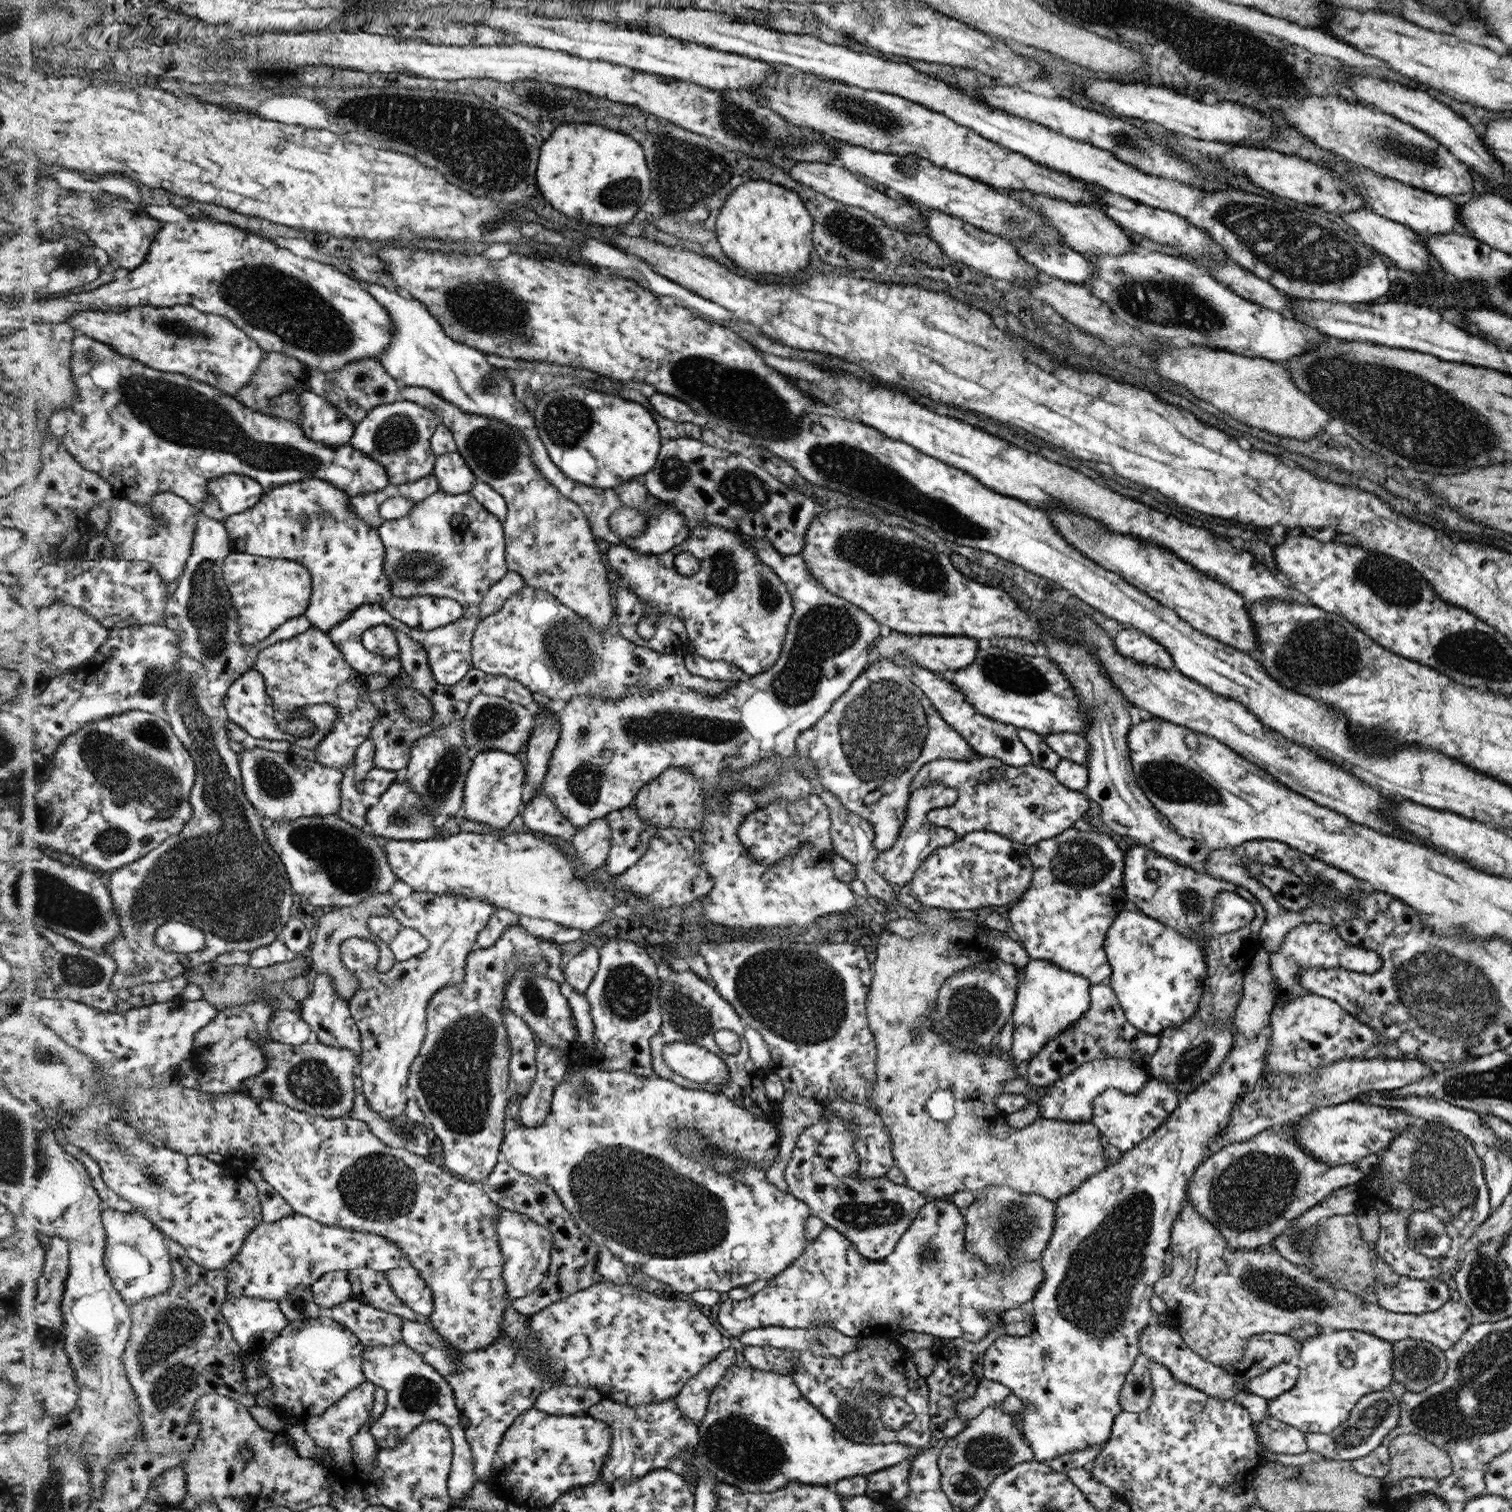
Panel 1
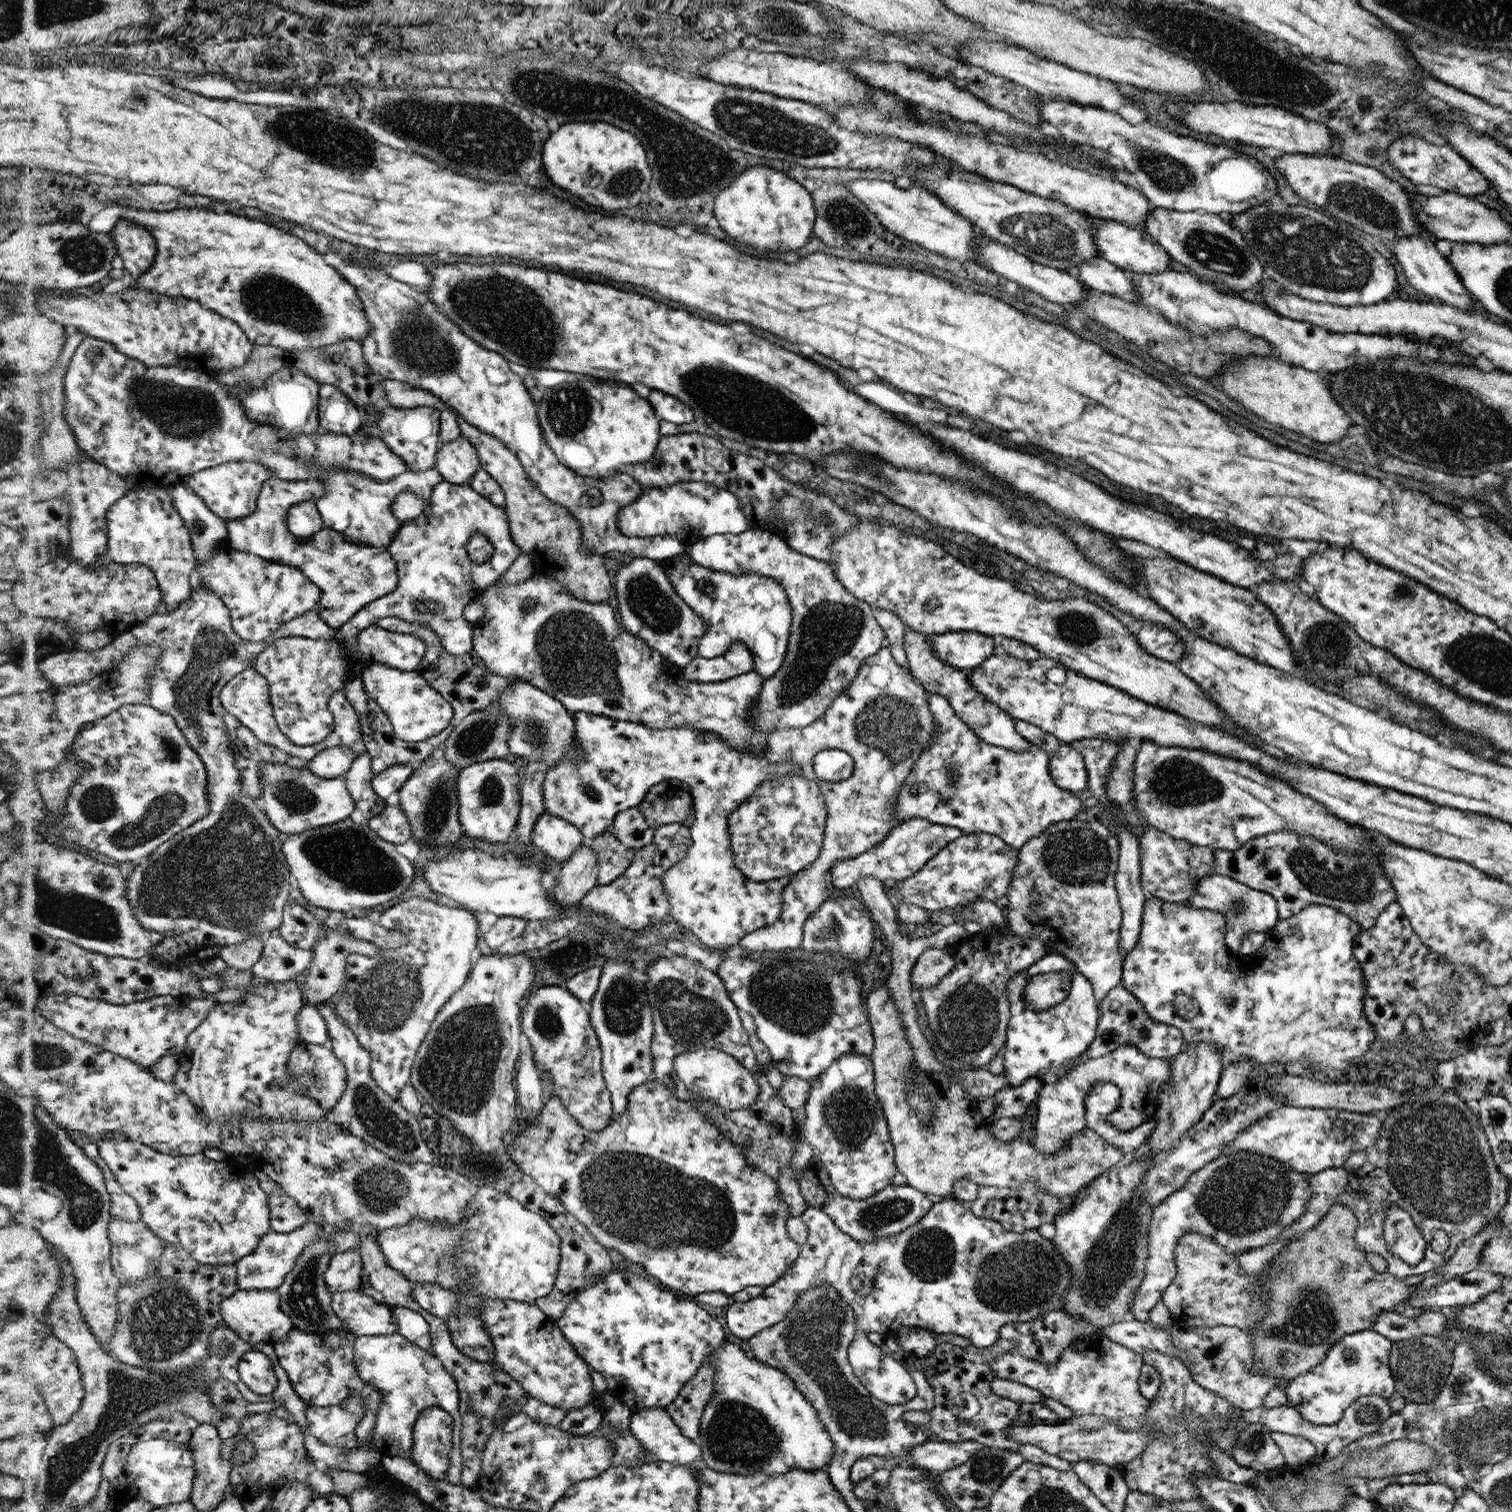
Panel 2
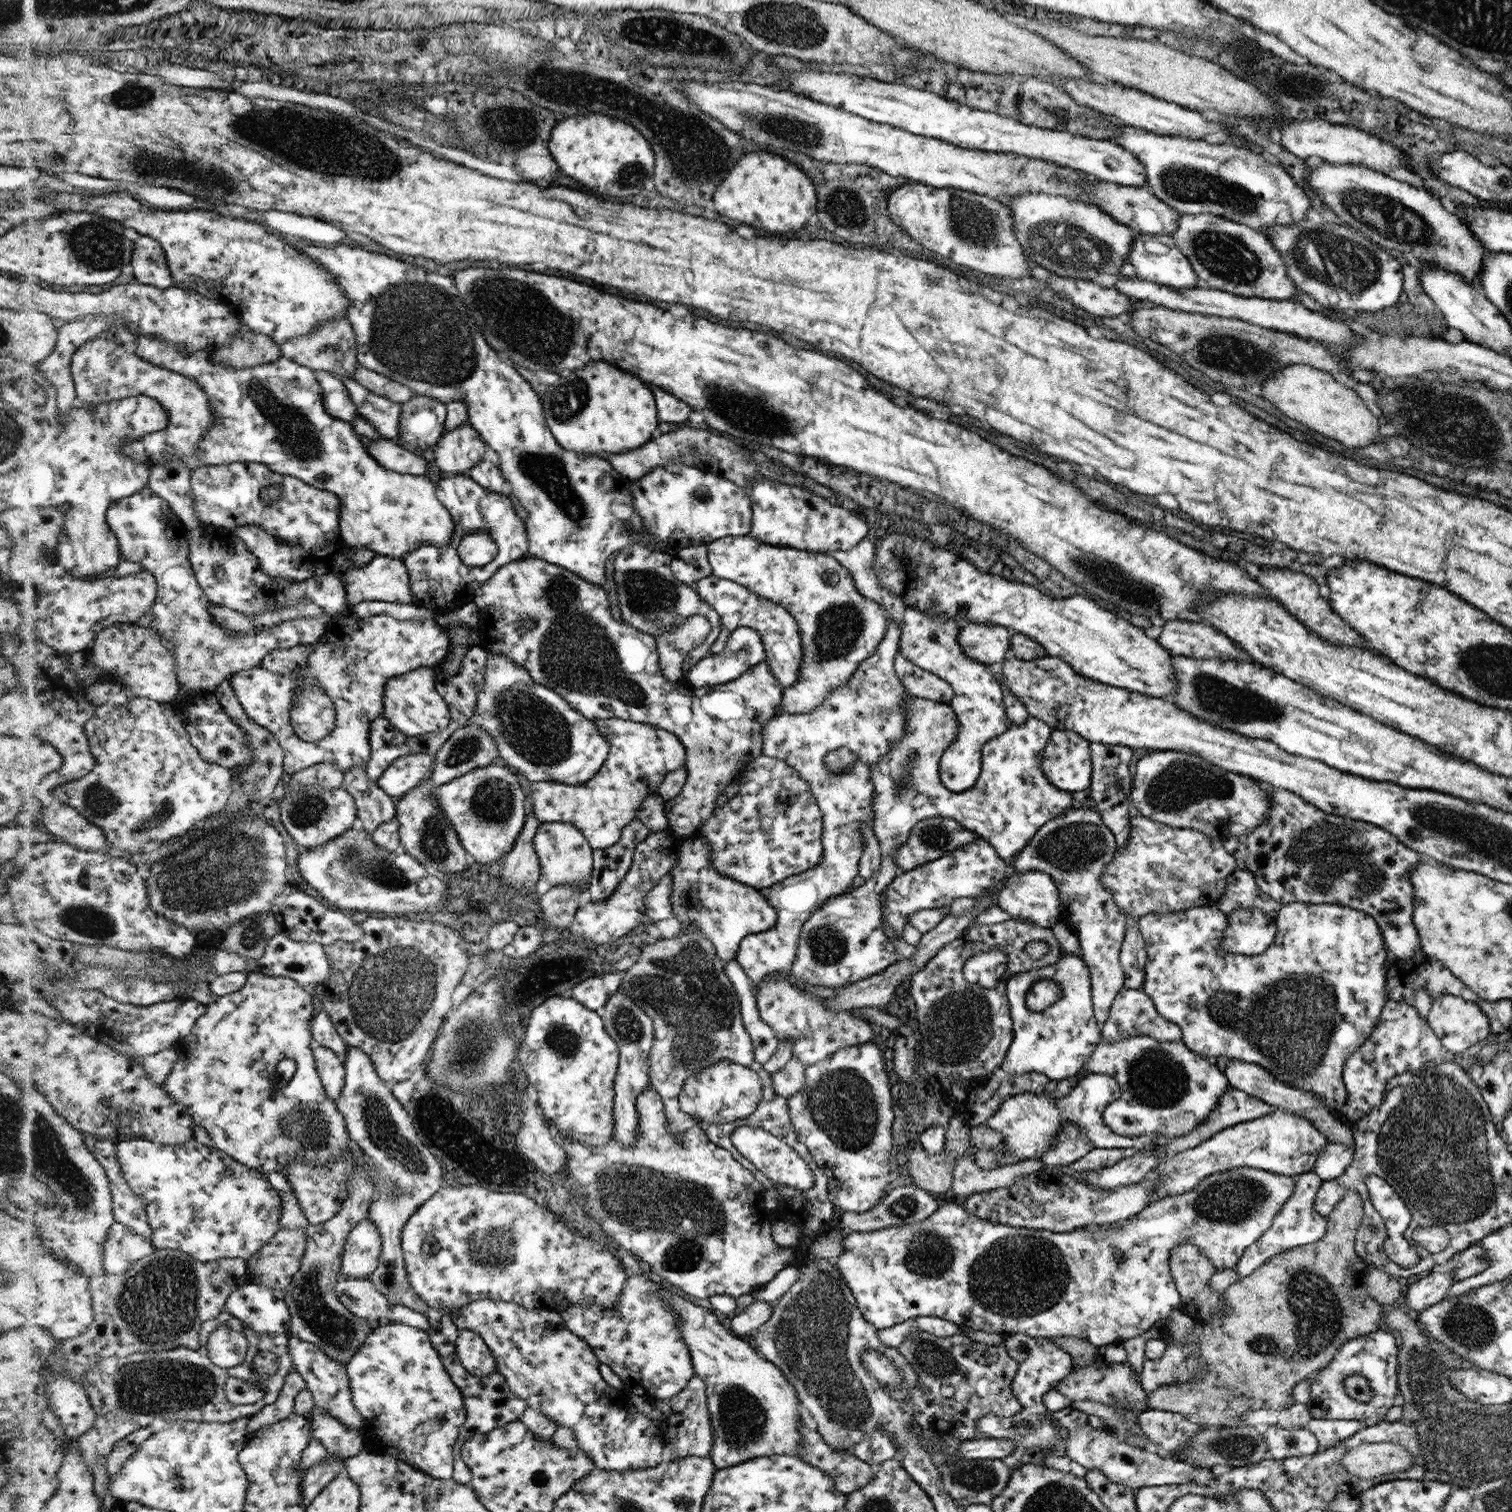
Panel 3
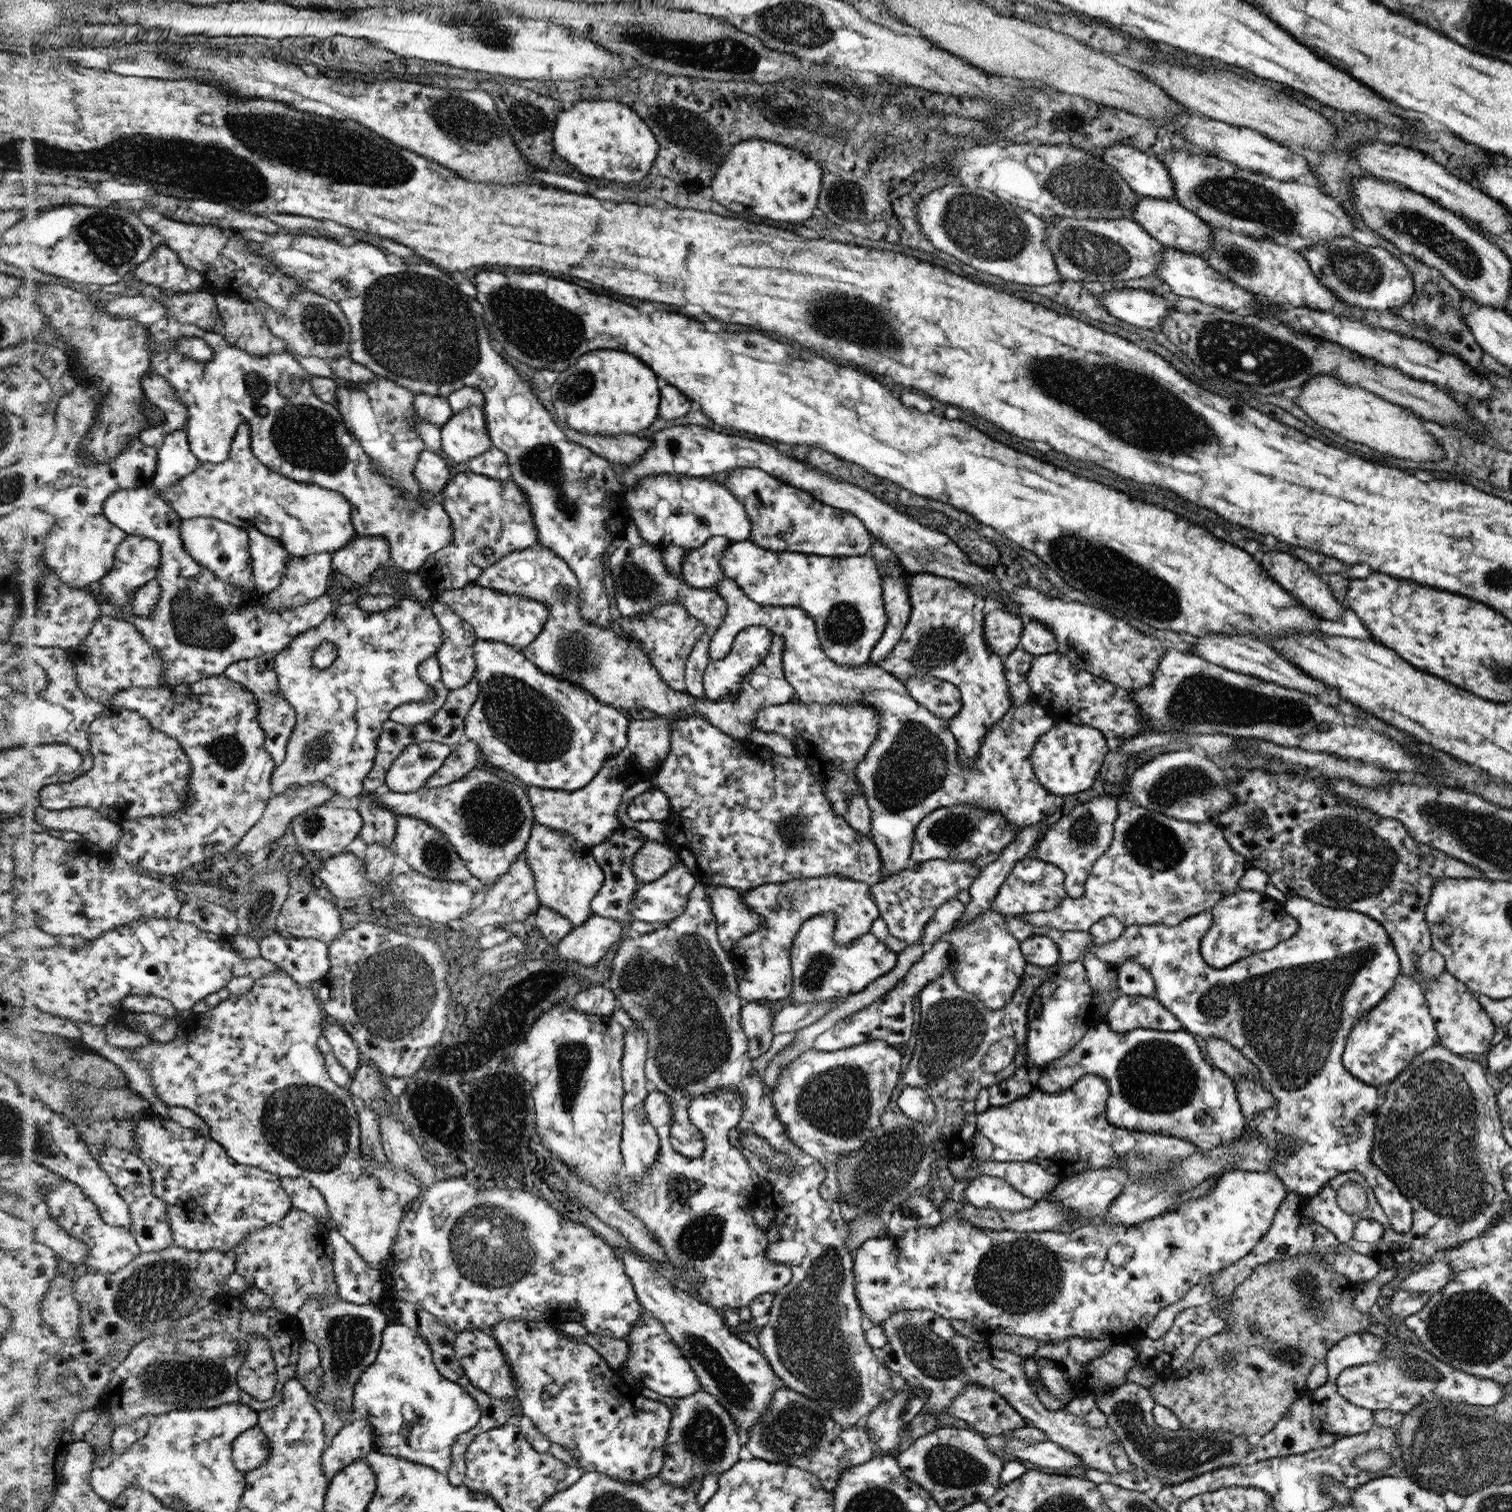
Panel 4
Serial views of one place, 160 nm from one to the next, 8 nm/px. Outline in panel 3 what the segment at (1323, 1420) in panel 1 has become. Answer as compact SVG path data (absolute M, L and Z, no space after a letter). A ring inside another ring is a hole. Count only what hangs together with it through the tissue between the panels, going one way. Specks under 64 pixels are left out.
M1383 1327L1346 1340L1339 1346L1333 1358L1304 1382L1308 1385L1309 1400L1305 1405L1310 1417L1325 1420L1362 1420L1367 1427L1379 1422L1387 1409L1394 1405L1394 1398L1398 1396L1397 1350L1393 1336ZM1352 1374L1360 1374L1366 1378L1366 1383L1372 1392L1368 1403L1357 1402L1346 1395L1343 1381L1346 1376Z

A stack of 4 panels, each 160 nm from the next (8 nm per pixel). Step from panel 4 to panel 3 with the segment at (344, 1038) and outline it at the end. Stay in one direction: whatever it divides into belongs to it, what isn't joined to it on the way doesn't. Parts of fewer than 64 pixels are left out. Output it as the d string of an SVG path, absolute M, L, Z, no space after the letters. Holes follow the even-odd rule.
M317 1009L310 1020L310 1028L313 1030L313 1045L324 1046L336 1054L342 1062L345 1060L347 1044L335 1030L328 1013Z

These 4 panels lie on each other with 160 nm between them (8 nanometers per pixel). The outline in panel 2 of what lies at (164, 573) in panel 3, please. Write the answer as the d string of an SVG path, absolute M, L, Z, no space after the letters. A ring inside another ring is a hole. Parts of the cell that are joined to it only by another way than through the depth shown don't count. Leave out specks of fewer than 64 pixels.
M138 488L130 490L121 500L117 500L107 513L108 524L108 555L121 564L147 565L157 576L163 594L163 610L175 612L185 600L193 598L196 589L195 571L198 568L198 558L192 543L190 528L178 511L174 498L166 488Z

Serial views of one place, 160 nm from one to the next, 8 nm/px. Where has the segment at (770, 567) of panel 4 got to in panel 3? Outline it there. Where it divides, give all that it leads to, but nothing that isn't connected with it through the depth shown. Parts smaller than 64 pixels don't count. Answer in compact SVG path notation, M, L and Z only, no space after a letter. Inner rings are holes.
M724 536L706 545L706 557L710 574L743 584L750 592L757 594L785 608L797 623L801 645L801 668L798 681L782 688L782 700L778 711L788 714L806 714L822 704L828 692L846 686L850 677L861 666L863 660L874 654L876 647L886 635L887 618L883 609L873 600L867 599L855 589L853 577L834 559L825 553L788 546L771 546L752 536Z

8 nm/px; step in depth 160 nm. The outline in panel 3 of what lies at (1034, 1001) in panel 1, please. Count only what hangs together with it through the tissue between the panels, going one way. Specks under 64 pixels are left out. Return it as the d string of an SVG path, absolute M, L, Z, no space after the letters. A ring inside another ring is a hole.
M1063 951L1053 964L1027 972L1012 973L1006 980L1014 1038L1002 1060L1001 1074L1020 1077L1035 1072L1044 1074L1048 1081L1063 1081L1076 1076L1094 1052L1101 1037L1101 1027L1094 1019L1089 969L1082 958ZM1041 979L1053 980L1061 989L1061 996L1045 1010L1035 1012L1024 1005L1024 996L1031 984Z

